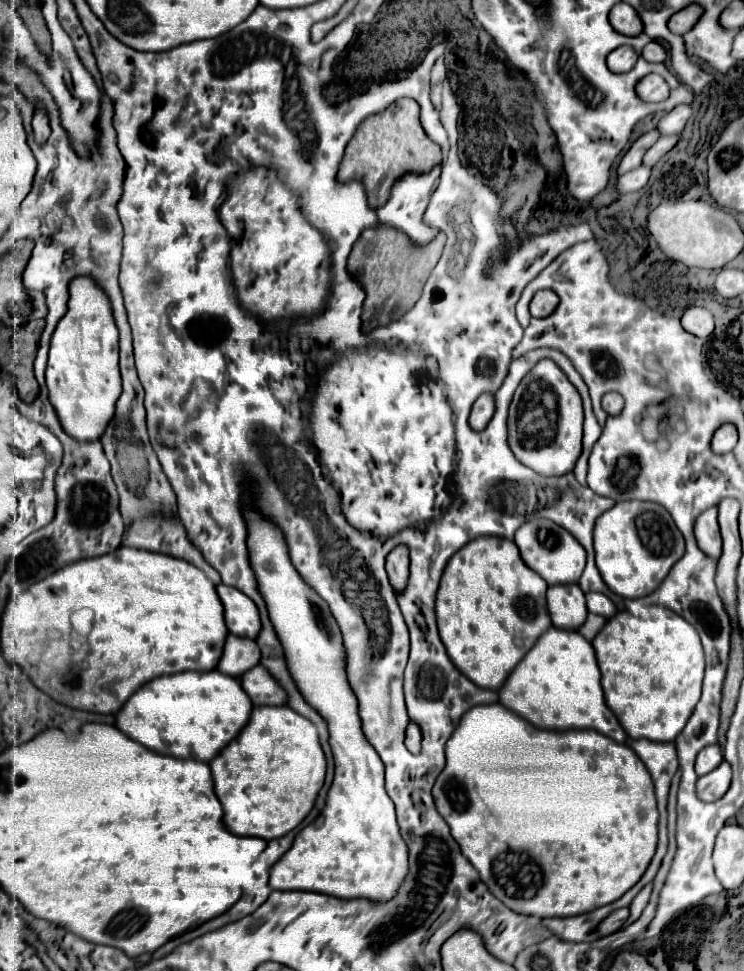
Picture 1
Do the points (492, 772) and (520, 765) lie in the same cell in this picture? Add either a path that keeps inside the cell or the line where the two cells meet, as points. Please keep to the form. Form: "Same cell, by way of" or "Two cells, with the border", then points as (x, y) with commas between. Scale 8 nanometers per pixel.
Same cell, by way of (504, 762)

